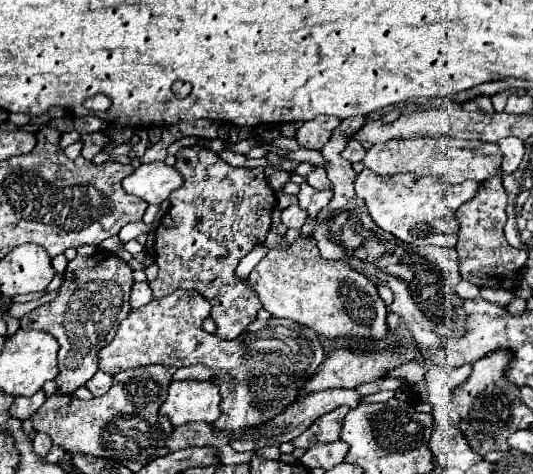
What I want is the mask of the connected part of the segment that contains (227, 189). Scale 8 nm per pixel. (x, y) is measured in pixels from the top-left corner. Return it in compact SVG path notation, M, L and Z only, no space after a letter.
M199 145L181 149L175 169L179 169L183 177L183 187L171 193L171 207L155 231L155 263L159 267L159 275L155 281L149 281L149 287L153 291L153 297L169 295L175 289L193 289L201 293L211 303L211 317L217 323L217 335L221 339L235 339L249 323L257 319L257 311L263 307L261 299L249 287L247 279L235 275L235 267L255 245L265 243L271 229L271 213L277 205L277 195L269 187L263 167L231 167L219 155Z

